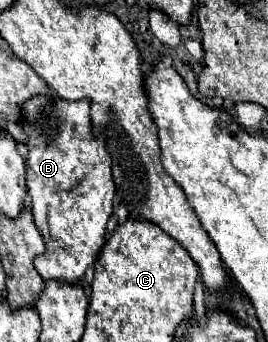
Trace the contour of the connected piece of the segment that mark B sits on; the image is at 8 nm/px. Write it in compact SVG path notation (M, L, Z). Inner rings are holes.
M56 94L52 98L32 98L24 104L24 120L20 124L28 134L28 194L34 214L34 224L40 230L46 252L34 266L44 280L62 280L66 284L76 284L86 270L94 264L98 252L106 244L106 222L112 216L114 200L114 180L112 180L112 162L106 152L104 138L92 136L90 122L90 102L62 102Z

